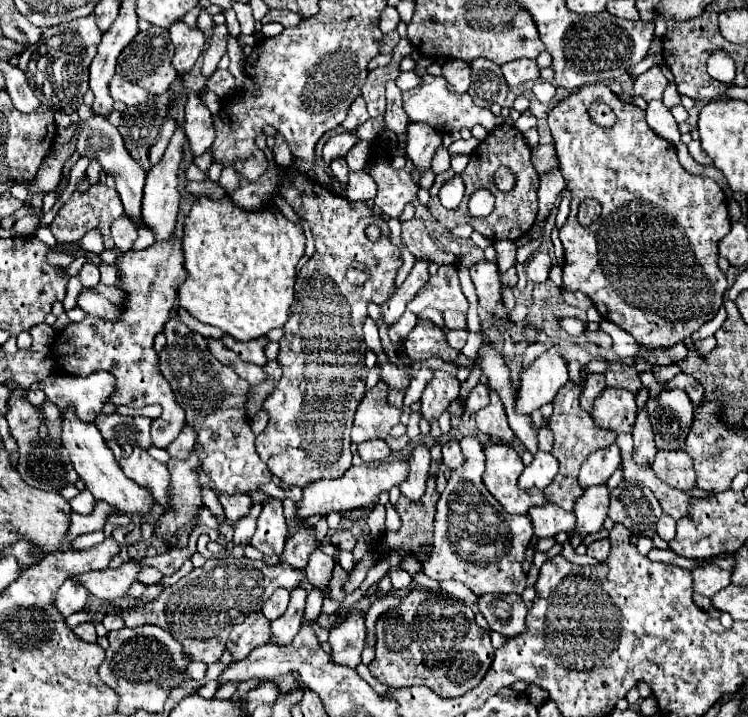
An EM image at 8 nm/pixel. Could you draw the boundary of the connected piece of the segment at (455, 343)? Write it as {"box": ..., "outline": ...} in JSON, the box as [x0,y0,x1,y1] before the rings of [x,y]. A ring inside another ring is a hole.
{"box":[447,330,467,350],"outline":[[[451,330],[451,332],[447,334],[447,342],[449,342],[449,346],[455,348],[455,350],[461,350],[461,348],[465,346],[465,340],[467,340],[467,332],[465,332],[465,330]]]}

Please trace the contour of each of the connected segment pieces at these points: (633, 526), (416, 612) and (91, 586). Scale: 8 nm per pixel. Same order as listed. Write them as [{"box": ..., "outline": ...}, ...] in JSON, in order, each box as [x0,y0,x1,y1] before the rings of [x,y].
[{"box":[609,482,663,536],"outline":[[[621,482],[609,498],[609,518],[623,524],[635,536],[653,536],[655,524],[661,518],[663,510],[655,494],[641,484]]]},{"box":[369,590,495,698],"outline":[[[411,590],[397,608],[385,612],[377,620],[377,644],[375,644],[375,660],[369,664],[369,670],[375,678],[381,682],[393,686],[393,688],[407,688],[407,686],[429,686],[435,694],[443,698],[453,698],[453,696],[463,696],[465,692],[473,690],[483,676],[487,674],[491,662],[493,662],[493,652],[495,648],[491,646],[489,632],[481,630],[475,624],[475,612],[467,608],[463,602],[443,596],[441,592],[433,590]]]},{"box":[73,560,143,600],"outline":[[[129,560],[119,568],[105,568],[101,572],[87,572],[73,578],[77,578],[93,596],[101,600],[115,600],[127,596],[141,570],[143,564],[139,560]]]}]

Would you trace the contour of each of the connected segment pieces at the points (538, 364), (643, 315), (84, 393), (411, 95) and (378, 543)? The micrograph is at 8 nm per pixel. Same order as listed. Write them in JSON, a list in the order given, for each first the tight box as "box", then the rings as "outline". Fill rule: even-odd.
[{"box":[515,348,569,414],"outline":[[[549,348],[529,368],[521,370],[515,412],[531,414],[533,410],[551,402],[559,388],[567,384],[567,380],[569,374],[565,358],[557,348]]]},{"box":[549,86,731,348],"outline":[[[583,86],[563,98],[549,112],[549,128],[559,168],[571,192],[571,212],[559,232],[565,248],[563,290],[587,294],[605,320],[615,322],[639,344],[659,348],[683,342],[717,314],[727,290],[725,274],[717,266],[717,242],[731,230],[723,190],[711,178],[689,174],[679,164],[675,146],[649,128],[645,112],[615,96],[609,86]],[[595,100],[605,102],[613,110],[617,118],[613,126],[605,128],[593,122],[589,106]],[[585,198],[595,198],[603,206],[601,216],[587,228],[577,222],[577,208]]]},{"box":[43,372,115,424],"outline":[[[55,372],[43,382],[43,392],[61,412],[65,412],[65,408],[73,408],[73,412],[77,412],[77,420],[87,424],[95,422],[101,414],[113,388],[115,380],[109,372],[93,372],[85,378]]]},{"box":[403,74,497,132],"outline":[[[425,74],[421,88],[417,86],[409,92],[403,92],[403,108],[413,122],[425,122],[425,124],[437,128],[439,132],[455,132],[455,130],[461,130],[461,128],[473,128],[477,124],[481,124],[489,132],[493,128],[497,128],[497,122],[495,122],[495,116],[493,116],[491,110],[477,108],[473,104],[471,96],[467,96],[467,94],[457,96],[455,92],[449,92],[443,76]]]},{"box":[369,476,439,554],"outline":[[[429,476],[427,478],[427,490],[421,496],[421,500],[405,500],[405,496],[399,498],[399,502],[393,506],[397,510],[397,514],[401,516],[401,528],[399,530],[385,530],[379,538],[371,540],[369,550],[371,552],[407,552],[407,554],[419,554],[419,552],[431,552],[431,544],[433,544],[433,516],[435,516],[435,504],[439,500],[439,492],[437,492],[437,476]]]}]

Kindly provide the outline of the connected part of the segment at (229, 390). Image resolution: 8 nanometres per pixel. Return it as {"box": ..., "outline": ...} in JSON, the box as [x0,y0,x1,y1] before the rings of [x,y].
{"box":[159,314,273,494],"outline":[[[177,314],[165,324],[163,332],[167,344],[159,352],[161,374],[169,380],[179,406],[185,410],[187,424],[197,432],[195,448],[201,458],[201,470],[213,480],[219,492],[227,494],[247,494],[257,490],[259,484],[271,482],[273,474],[255,452],[255,434],[245,414],[249,382],[237,376],[233,368],[219,364],[207,350],[207,340],[199,332],[189,330]]]}

